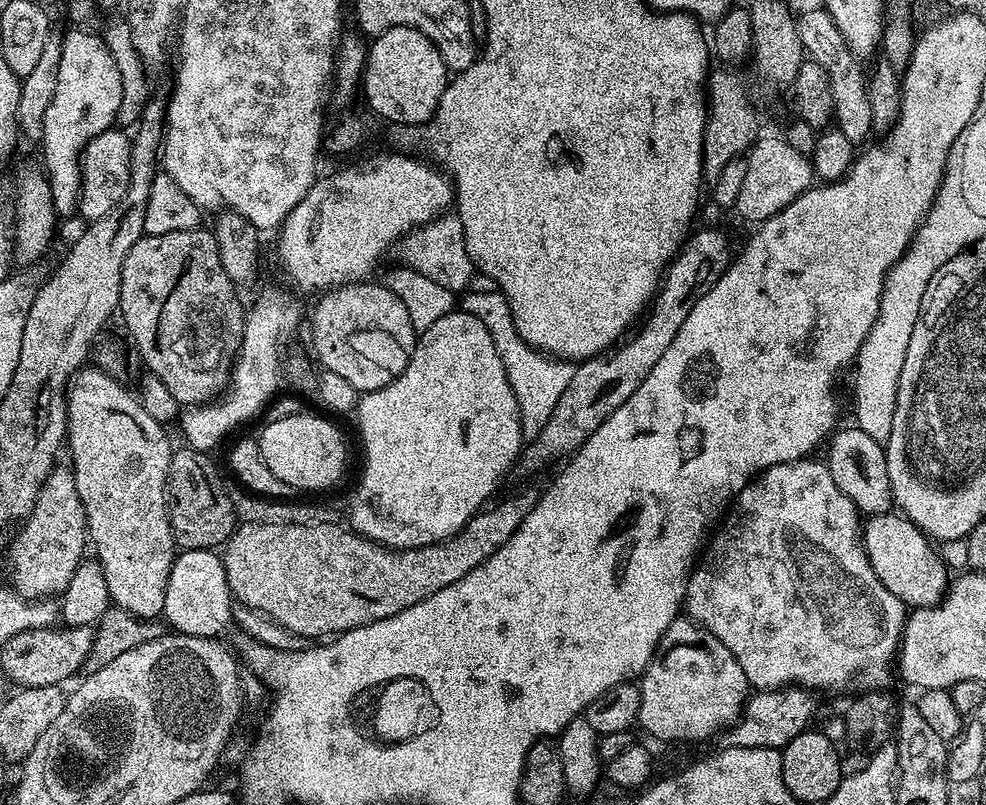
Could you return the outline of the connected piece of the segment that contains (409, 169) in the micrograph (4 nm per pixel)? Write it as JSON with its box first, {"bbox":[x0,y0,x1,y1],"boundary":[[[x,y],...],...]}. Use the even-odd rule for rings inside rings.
{"bbox":[276,150,454,293],"boundary":[[[393,150],[389,156],[376,156],[373,160],[365,162],[361,168],[344,168],[341,172],[332,172],[329,176],[321,175],[310,186],[310,190],[306,194],[306,198],[302,198],[302,202],[298,202],[298,206],[294,206],[294,210],[290,210],[290,214],[284,220],[278,229],[280,237],[276,240],[276,256],[280,259],[280,268],[288,275],[288,280],[296,288],[301,288],[304,292],[323,293],[325,290],[335,290],[341,286],[355,286],[361,282],[367,281],[368,276],[380,264],[380,259],[388,252],[388,247],[395,245],[397,241],[408,235],[413,228],[420,228],[423,224],[428,224],[436,219],[437,216],[445,215],[453,207],[454,189],[451,180],[439,167],[433,166],[431,163],[425,162],[423,159],[417,158],[412,154],[405,154],[399,150]]]}

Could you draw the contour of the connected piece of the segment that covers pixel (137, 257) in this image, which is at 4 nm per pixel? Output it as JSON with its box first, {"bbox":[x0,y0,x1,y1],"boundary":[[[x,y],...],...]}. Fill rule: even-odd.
{"bbox":[118,227,246,406],"boundary":[[[203,227],[182,230],[181,232],[167,232],[161,236],[144,236],[138,242],[134,242],[134,250],[126,254],[126,262],[122,262],[122,290],[120,291],[120,306],[118,316],[124,319],[140,356],[151,375],[156,376],[174,394],[174,398],[182,406],[199,406],[209,403],[221,395],[227,389],[232,374],[233,361],[236,359],[236,352],[239,350],[243,338],[244,319],[246,317],[245,305],[240,305],[236,297],[237,285],[233,284],[226,270],[222,266],[222,258],[218,254],[218,242],[211,231],[204,232]]]}

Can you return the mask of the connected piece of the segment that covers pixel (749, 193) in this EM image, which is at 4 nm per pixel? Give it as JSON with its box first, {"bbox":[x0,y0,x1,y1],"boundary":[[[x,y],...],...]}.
{"bbox":[734,137,814,224],"boundary":[[[759,137],[746,156],[747,168],[741,193],[734,208],[746,220],[761,224],[780,212],[801,193],[808,190],[814,180],[811,159],[796,147],[790,146],[783,137]]]}

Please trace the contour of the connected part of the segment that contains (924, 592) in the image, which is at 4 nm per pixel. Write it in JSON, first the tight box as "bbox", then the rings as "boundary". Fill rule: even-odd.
{"bbox":[862,510,950,610],"boundary":[[[889,510],[881,516],[867,517],[862,524],[862,539],[874,574],[878,574],[878,580],[894,598],[912,610],[929,608],[943,600],[950,583],[948,568],[936,553],[937,545],[907,516]]]}

